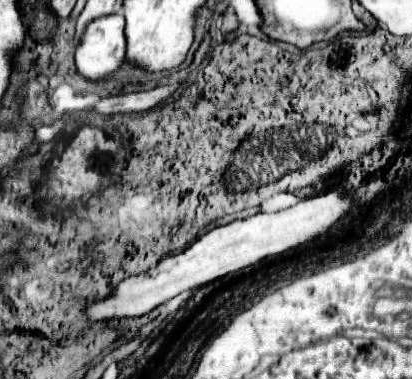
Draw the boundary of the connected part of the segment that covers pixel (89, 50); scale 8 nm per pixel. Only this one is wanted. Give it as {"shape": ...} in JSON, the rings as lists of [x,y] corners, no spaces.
{"shape":[[[97,18],[87,26],[83,42],[75,50],[77,72],[89,82],[103,82],[123,66],[125,60],[125,18]]]}

